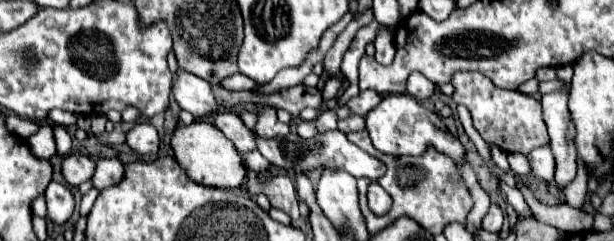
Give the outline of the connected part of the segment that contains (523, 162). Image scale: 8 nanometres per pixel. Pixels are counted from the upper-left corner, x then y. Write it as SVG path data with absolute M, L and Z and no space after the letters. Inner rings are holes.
M508 154L508 162L510 162L510 166L512 166L512 170L514 170L514 172L518 172L518 174L522 174L522 176L532 178L528 156L524 156L524 154Z

